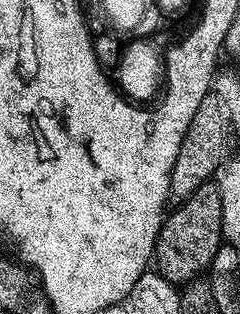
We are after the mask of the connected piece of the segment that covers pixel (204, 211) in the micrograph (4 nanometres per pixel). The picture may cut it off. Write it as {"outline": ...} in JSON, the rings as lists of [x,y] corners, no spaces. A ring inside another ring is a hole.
{"outline":[[[214,180],[207,181],[197,187],[197,191],[189,195],[189,199],[176,204],[174,208],[164,216],[163,225],[159,228],[153,261],[164,279],[176,287],[182,287],[210,270],[211,260],[217,255],[224,240],[221,191],[218,184]]]}

